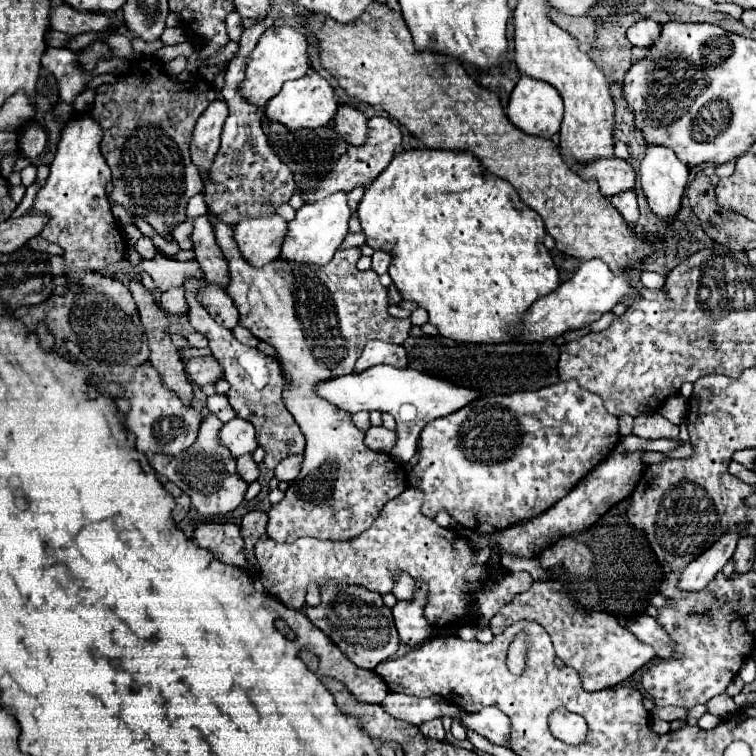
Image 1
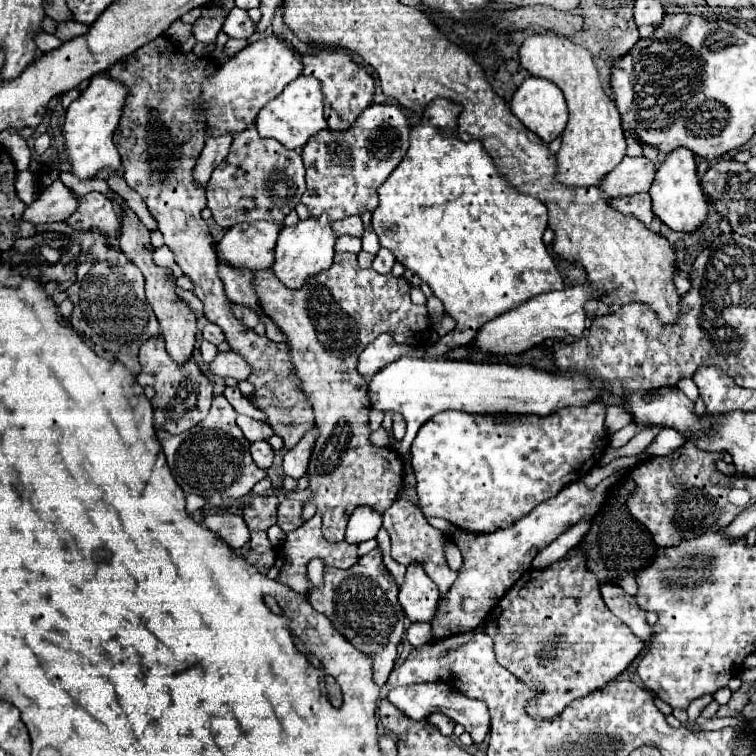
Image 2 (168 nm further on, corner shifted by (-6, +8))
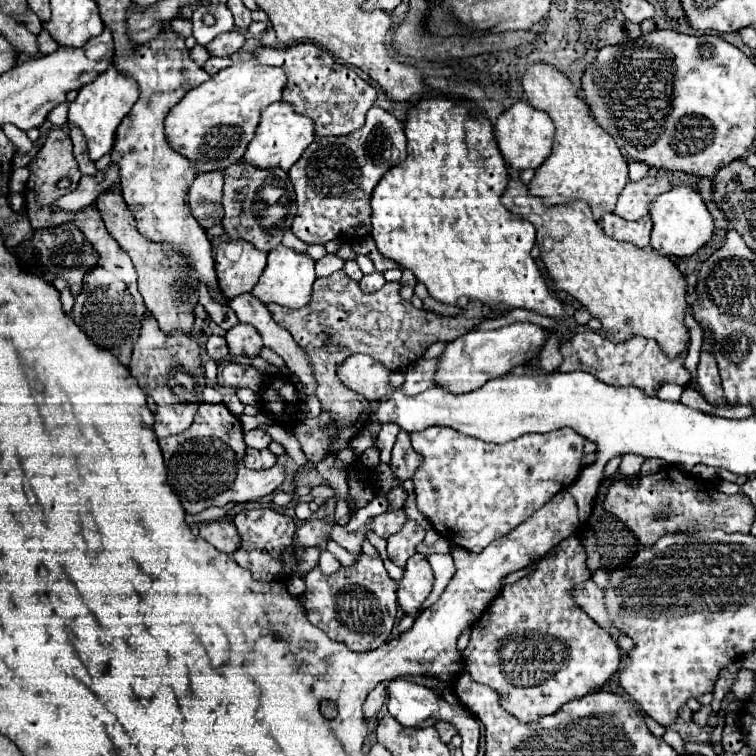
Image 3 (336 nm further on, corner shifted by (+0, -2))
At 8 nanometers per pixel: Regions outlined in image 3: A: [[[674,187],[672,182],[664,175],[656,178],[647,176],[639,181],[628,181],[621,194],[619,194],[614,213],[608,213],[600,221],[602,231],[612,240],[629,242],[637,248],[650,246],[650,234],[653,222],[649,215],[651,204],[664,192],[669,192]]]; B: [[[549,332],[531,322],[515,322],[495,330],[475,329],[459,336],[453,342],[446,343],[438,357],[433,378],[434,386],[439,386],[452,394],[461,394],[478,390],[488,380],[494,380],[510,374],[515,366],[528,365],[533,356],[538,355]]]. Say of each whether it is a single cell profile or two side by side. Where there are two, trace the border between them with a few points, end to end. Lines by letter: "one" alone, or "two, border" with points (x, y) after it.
A: two, border (613, 213), (617, 213), (624, 219), (629, 220), (636, 220), (644, 215), (648, 215)
B: one

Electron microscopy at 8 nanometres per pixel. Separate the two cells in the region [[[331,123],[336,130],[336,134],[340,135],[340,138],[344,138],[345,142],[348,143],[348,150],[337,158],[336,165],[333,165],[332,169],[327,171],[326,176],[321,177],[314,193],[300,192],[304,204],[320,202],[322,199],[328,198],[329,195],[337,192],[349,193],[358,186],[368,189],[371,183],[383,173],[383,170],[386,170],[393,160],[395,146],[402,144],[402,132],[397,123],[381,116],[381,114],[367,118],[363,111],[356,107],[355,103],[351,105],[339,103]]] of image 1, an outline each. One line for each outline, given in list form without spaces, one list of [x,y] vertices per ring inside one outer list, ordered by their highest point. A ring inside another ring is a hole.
[[[339,103],[331,121],[336,134],[344,138],[348,145],[361,146],[368,137],[368,118],[355,103]]]
[[[381,114],[368,118],[368,137],[365,139],[365,144],[361,146],[348,145],[348,150],[345,151],[345,154],[337,158],[336,165],[333,165],[332,169],[327,171],[326,176],[321,177],[314,193],[300,192],[304,204],[320,202],[322,199],[328,198],[329,195],[337,192],[349,193],[358,186],[368,189],[371,183],[383,173],[383,170],[386,170],[389,163],[393,160],[395,146],[402,144],[401,133],[397,123],[381,116]]]

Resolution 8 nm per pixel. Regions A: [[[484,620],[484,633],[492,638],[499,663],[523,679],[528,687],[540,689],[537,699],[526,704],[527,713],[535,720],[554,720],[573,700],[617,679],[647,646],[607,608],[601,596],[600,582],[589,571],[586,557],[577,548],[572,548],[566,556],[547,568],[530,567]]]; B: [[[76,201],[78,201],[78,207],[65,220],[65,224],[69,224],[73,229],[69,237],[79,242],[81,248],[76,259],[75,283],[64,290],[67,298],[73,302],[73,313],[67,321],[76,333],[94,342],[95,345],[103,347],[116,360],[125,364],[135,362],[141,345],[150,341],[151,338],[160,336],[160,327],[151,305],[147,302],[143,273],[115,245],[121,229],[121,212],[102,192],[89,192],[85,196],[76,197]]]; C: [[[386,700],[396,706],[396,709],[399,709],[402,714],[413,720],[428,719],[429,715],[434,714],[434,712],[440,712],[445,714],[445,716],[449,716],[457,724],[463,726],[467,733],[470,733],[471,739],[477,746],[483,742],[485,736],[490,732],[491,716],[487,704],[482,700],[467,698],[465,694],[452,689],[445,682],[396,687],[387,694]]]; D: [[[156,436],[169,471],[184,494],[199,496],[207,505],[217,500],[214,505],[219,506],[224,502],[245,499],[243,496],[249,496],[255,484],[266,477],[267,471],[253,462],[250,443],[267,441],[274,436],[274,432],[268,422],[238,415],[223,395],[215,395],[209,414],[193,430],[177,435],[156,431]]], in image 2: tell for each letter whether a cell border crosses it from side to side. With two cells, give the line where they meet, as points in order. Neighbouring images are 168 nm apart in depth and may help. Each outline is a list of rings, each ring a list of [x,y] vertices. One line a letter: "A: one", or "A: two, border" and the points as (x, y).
A: one
B: two, border (73, 230), (85, 231), (93, 229), (103, 237), (103, 240), (108, 245), (115, 245)
C: one
D: two, border (237, 414), (235, 418), (236, 426), (249, 443)

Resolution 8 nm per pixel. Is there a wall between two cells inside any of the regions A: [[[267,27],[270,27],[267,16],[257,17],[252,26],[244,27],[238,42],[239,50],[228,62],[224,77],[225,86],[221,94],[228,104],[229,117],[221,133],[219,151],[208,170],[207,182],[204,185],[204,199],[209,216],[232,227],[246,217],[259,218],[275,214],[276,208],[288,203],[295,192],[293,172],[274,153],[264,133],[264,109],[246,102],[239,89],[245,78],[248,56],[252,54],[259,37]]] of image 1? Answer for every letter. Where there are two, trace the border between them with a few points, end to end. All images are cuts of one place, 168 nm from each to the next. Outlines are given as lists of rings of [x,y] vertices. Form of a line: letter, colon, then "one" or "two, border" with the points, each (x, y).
A: one

